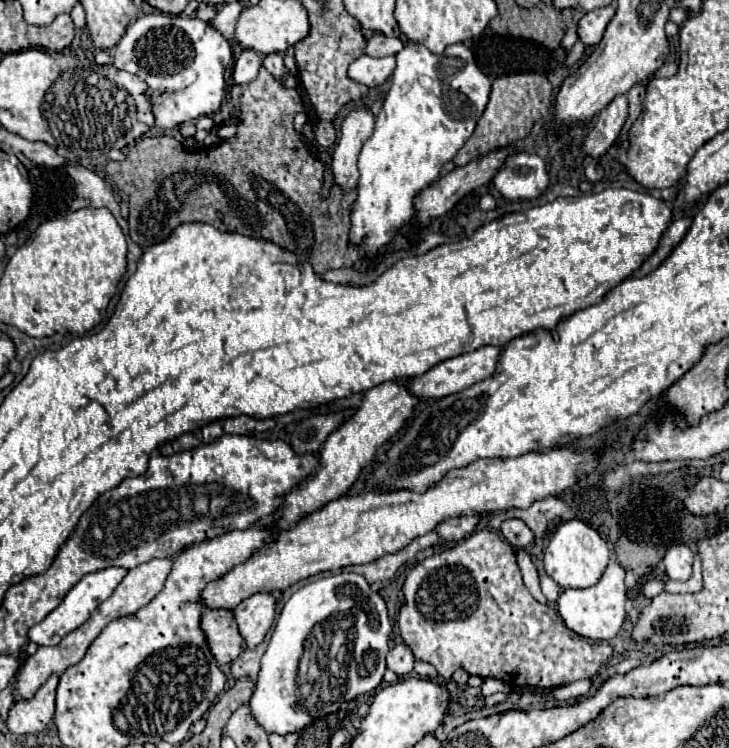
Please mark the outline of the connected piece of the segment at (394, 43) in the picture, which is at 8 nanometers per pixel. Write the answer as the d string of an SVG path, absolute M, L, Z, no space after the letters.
M374 33L368 39L366 53L370 57L388 57L388 55L396 55L402 47L404 47L404 43L398 37L384 37L382 33Z

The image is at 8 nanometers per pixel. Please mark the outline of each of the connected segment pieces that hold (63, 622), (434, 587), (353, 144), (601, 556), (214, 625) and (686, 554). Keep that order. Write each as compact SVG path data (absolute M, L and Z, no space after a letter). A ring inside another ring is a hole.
M108 567L108 569L102 569L102 571L86 573L86 575L66 593L66 597L62 599L62 603L60 603L50 615L46 615L46 619L42 619L40 623L36 623L36 625L28 631L28 639L34 641L36 645L58 645L64 635L68 635L70 631L78 629L78 627L90 617L90 613L92 613L102 601L106 601L106 599L112 595L112 591L114 591L116 585L124 579L124 575L126 575L126 569L122 569L122 567Z
M474 531L470 533L466 539L462 539L460 543L456 543L452 549L446 549L446 551L440 551L440 553L434 553L432 557L426 557L424 561L416 563L416 567L408 573L404 585L402 585L402 593L404 593L404 605L400 607L400 615L398 615L398 627L400 627L400 635L404 639L406 645L412 647L414 651L414 657L416 659L422 659L422 661L428 661L436 667L438 675L444 677L446 681L450 681L452 673L456 669L466 669L470 675L478 675L478 677L496 677L496 679L502 679L506 685L518 685L518 687L540 687L540 689L552 689L552 687L560 687L560 685L566 685L566 683L572 683L576 679L584 679L584 677L596 677L598 669L612 657L612 647L606 645L606 641L590 641L590 639L584 639L580 635L576 635L574 631L570 631L566 627L566 623L562 621L562 617L558 615L558 611L550 605L542 605L538 603L530 591L524 587L522 583L522 573L518 569L518 563L516 563L516 553L512 549L510 543L506 543L500 535L492 533L492 531Z
M356 109L344 119L342 135L332 155L334 183L342 191L350 191L358 185L356 161L362 145L372 135L372 131L374 131L374 115L368 109Z
M570 519L556 529L550 545L544 549L544 569L562 589L584 589L598 583L610 561L610 555L610 543L602 539L594 527L590 527L586 521Z
M204 609L202 631L220 665L232 663L246 647L230 609Z
M680 543L680 545L674 545L666 551L662 563L666 567L666 577L672 579L672 581L686 581L690 579L692 575L692 561L694 561L694 555L692 551L688 549L688 545Z

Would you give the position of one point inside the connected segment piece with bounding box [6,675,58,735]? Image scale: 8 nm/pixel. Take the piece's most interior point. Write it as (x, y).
(33, 715)

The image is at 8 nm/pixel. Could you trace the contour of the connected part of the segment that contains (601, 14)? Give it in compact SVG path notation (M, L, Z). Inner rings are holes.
M612 5L608 7L598 7L594 11L584 13L584 17L576 23L576 31L578 31L578 39L584 45L598 45L602 41L604 29L610 23L610 19L614 17L616 9Z

